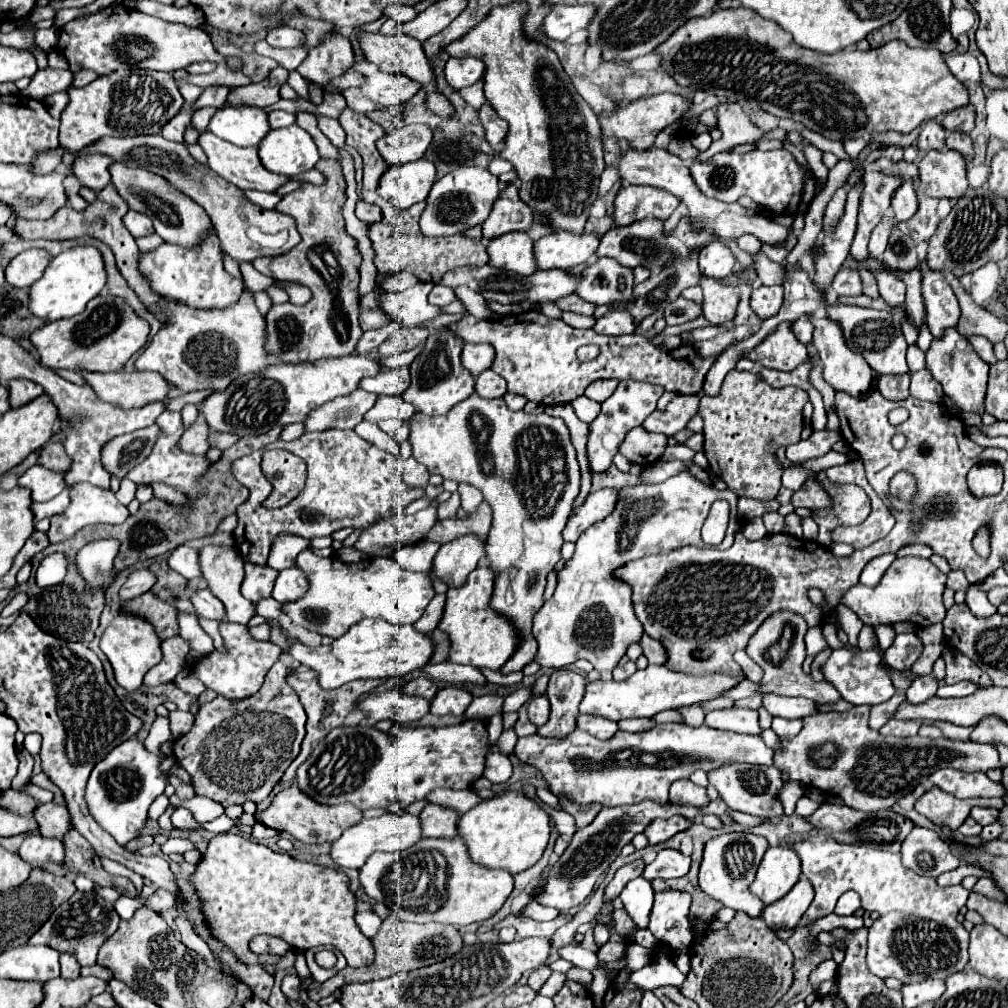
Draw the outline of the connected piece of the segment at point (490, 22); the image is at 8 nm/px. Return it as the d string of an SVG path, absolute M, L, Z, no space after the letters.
M524 3L494 7L468 37L444 45L442 53L484 61L484 95L498 117L508 121L508 135L500 157L516 169L520 199L536 213L538 221L546 217L550 229L580 233L598 197L600 173L604 169L600 123L572 85L556 53L524 39L520 21L526 11Z

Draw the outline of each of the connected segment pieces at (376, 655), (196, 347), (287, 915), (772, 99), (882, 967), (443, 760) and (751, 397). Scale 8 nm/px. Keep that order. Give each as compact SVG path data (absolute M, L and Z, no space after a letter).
M364 619L352 625L330 645L308 647L296 643L288 651L302 665L316 671L322 689L338 689L356 679L404 677L406 673L424 667L432 655L432 641L426 633L418 633L412 625L392 625L384 619Z
M244 291L240 299L228 305L226 309L194 309L176 299L162 299L154 307L148 307L148 311L162 323L162 327L156 333L156 337L152 337L150 345L142 351L142 355L136 359L136 371L162 373L174 387L178 387L184 393L200 389L224 391L240 375L256 373L272 365L272 355L266 351L266 319L258 311L254 295L250 291Z
M228 831L210 839L206 855L190 875L190 883L202 901L208 929L240 963L264 967L282 959L280 955L256 955L250 949L250 939L260 933L280 937L296 951L330 943L342 951L350 967L364 967L374 961L372 941L362 935L354 921L356 897L348 891L344 873L298 861L288 853L276 853Z
M746 7L720 9L706 17L688 19L688 23L678 27L654 51L660 55L660 69L666 71L680 87L692 91L712 89L720 101L754 101L760 109L776 117L800 121L808 129L838 141L846 141L850 137L866 139L868 135L882 131L910 133L926 119L936 119L940 113L968 105L966 87L950 73L944 63L944 55L938 49L912 49L904 41L894 39L868 51L844 49L826 55L796 45L792 35L780 25L758 17L756 11Z
M816 833L802 843L794 843L794 847L802 859L802 875L812 883L816 893L800 925L832 913L838 901L838 891L852 889L860 895L864 909L880 913L868 933L866 961L874 975L916 983L924 979L946 979L966 967L968 931L956 921L968 899L968 891L962 885L940 887L936 879L906 869L900 861L900 853L864 845L844 845L822 833Z
M466 719L456 725L448 727L416 727L400 731L396 737L382 733L378 729L364 729L364 727L338 727L324 737L318 747L312 751L312 755L298 767L296 781L298 787L304 789L308 797L312 797L316 803L322 805L340 805L340 803L352 803L358 809L366 811L370 807L388 807L394 801L400 803L400 807L408 807L410 803L418 799L426 799L428 793L434 789L446 787L446 789L468 789L474 785L476 779L482 777L486 755L490 751L488 741L488 729L486 721L480 719Z
M732 369L722 387L720 393L714 397L702 397L700 399L700 417L704 419L704 453L710 463L710 469L720 477L738 497L746 495L752 499L768 501L778 495L780 489L780 477L782 469L774 457L774 451L780 445L790 445L800 441L800 431L802 431L802 407L808 401L808 393L804 395L804 389L800 387L782 387L774 389L770 385L764 385L760 381L758 373L750 371L736 371Z

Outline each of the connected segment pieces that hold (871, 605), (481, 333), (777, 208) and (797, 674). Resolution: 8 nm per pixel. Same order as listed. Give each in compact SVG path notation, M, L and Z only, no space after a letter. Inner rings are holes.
M904 557L896 559L886 575L882 577L882 589L872 589L864 585L854 585L844 593L842 603L848 605L866 625L892 625L896 621L912 621L920 627L938 623L946 615L946 607L942 603L942 591L946 585L946 575L940 573L928 559Z
M526 311L520 315L508 315L508 317L498 317L498 319L486 319L480 321L476 317L464 317L456 325L446 325L454 335L458 335L464 343L488 343L496 351L496 359L492 363L492 371L498 373L500 377L506 379L508 383L508 393L518 393L524 395L528 401L542 403L542 405L556 405L556 403L570 403L578 395L584 393L584 389L596 381L596 379L636 379L636 381L646 381L646 383L662 383L666 391L680 393L680 395L694 395L702 389L704 377L716 357L700 357L698 351L690 345L682 345L678 349L672 349L668 353L662 353L656 349L656 345L650 343L650 337L644 335L620 335L620 337L610 337L610 335L600 335L594 329L574 329L566 325L562 319L548 319L540 311ZM582 345L598 345L600 353L596 359L580 363L576 359L576 349Z
M786 149L776 151L750 151L750 153L718 153L712 159L690 163L690 173L706 197L714 197L726 203L738 201L742 195L750 197L756 205L768 207L774 215L794 215L798 211L804 183L812 177L808 169L798 165L794 155ZM784 211L784 213L782 213Z
M774 613L772 617L768 617L768 621L764 621L764 625L760 625L760 629L752 635L750 643L748 643L748 655L760 665L764 667L764 679L760 681L760 685L754 685L750 681L740 681L738 685L734 685L732 689L724 691L724 697L730 697L732 701L750 697L756 691L762 693L776 693L776 695L798 695L798 697L808 697L812 701L816 701L818 705L828 705L840 699L838 691L834 685L830 683L816 683L810 679L810 675L806 675L802 671L802 661L806 657L804 651L804 635L808 631L806 621L796 615L796 613Z

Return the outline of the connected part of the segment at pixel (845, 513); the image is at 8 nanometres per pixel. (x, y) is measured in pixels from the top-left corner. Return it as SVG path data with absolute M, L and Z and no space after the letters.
M820 473L820 479L826 485L826 491L834 499L834 505L830 511L816 509L812 513L812 519L816 521L820 533L818 533L818 543L824 547L832 545L830 531L840 525L858 525L862 523L868 513L870 513L870 501L866 493L856 487L856 485L844 485L844 487L834 487L832 483L826 481L826 475Z

